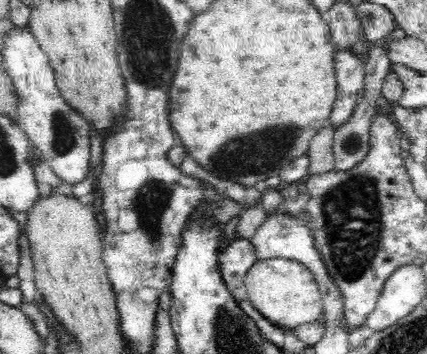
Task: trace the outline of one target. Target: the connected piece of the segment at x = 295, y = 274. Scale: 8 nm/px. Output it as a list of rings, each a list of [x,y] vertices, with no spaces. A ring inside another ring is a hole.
[[[290,259],[260,260],[250,268],[244,282],[250,302],[275,326],[293,331],[301,324],[323,320],[322,293],[313,273]]]

